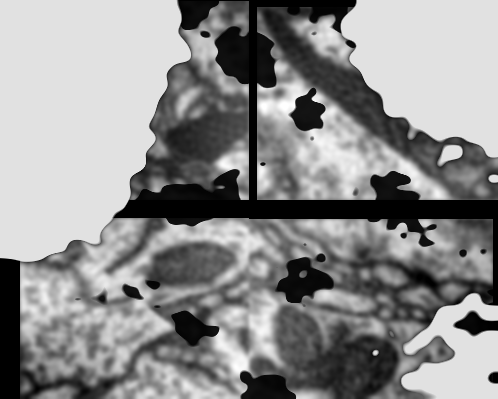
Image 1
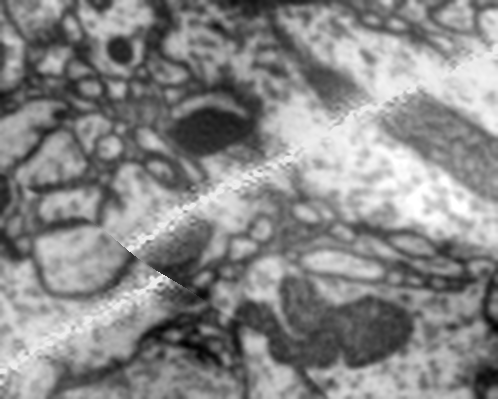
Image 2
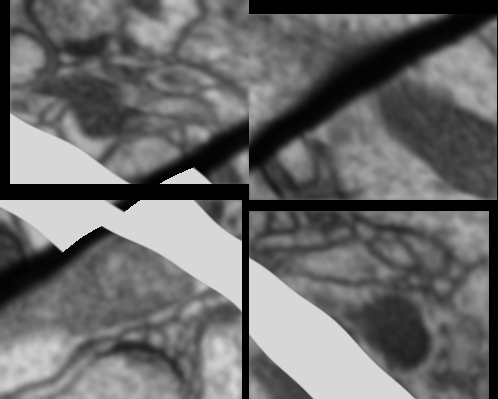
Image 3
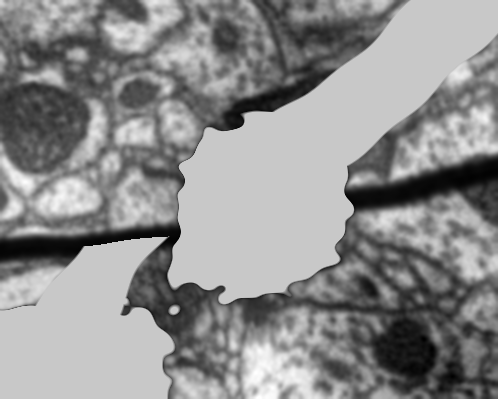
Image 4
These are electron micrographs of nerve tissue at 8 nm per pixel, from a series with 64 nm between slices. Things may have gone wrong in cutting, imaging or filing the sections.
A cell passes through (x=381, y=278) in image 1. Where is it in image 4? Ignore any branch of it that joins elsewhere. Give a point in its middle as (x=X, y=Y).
(x=434, y=279)

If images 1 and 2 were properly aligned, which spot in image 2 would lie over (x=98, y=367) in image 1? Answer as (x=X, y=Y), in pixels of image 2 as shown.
(x=97, y=341)

